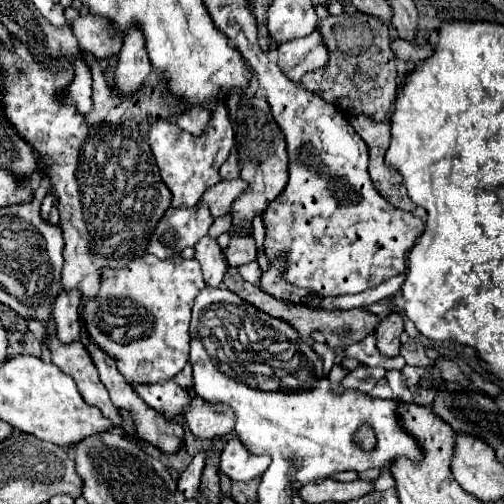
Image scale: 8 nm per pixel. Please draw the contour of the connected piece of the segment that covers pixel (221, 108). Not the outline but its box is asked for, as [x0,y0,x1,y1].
[149,99,235,207]

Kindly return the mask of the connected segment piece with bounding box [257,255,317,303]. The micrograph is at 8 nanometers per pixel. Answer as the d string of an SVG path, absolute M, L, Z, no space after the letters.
M285 255L273 259L269 263L269 267L261 273L261 279L257 283L259 289L263 289L265 293L269 293L275 299L285 299L285 301L293 301L293 303L311 303L317 297L311 291L305 291L305 289L299 289L299 287L287 283L283 279L283 273L285 273Z

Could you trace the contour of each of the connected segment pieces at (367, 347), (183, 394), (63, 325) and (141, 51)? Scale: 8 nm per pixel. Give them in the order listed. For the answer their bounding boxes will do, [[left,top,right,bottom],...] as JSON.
[[345,335,405,370],[133,381,191,417],[53,289,81,341],[115,29,151,95]]

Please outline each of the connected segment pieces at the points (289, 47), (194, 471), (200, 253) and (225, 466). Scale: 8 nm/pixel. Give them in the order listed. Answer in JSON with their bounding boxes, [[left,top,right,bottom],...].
[[277,31,327,81],[177,451,206,500],[195,235,229,287],[221,437,269,481]]

